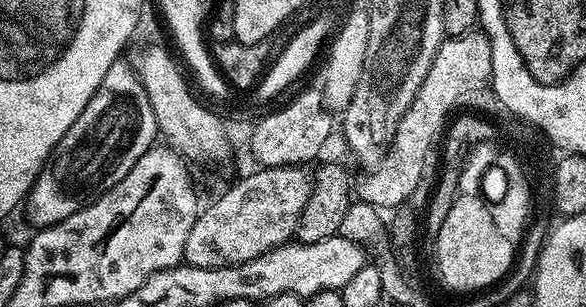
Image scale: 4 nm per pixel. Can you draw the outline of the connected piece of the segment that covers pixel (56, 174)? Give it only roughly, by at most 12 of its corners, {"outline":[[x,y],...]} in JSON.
{"outline":[[119,59],[24,210],[46,229],[132,171],[159,132]]}

